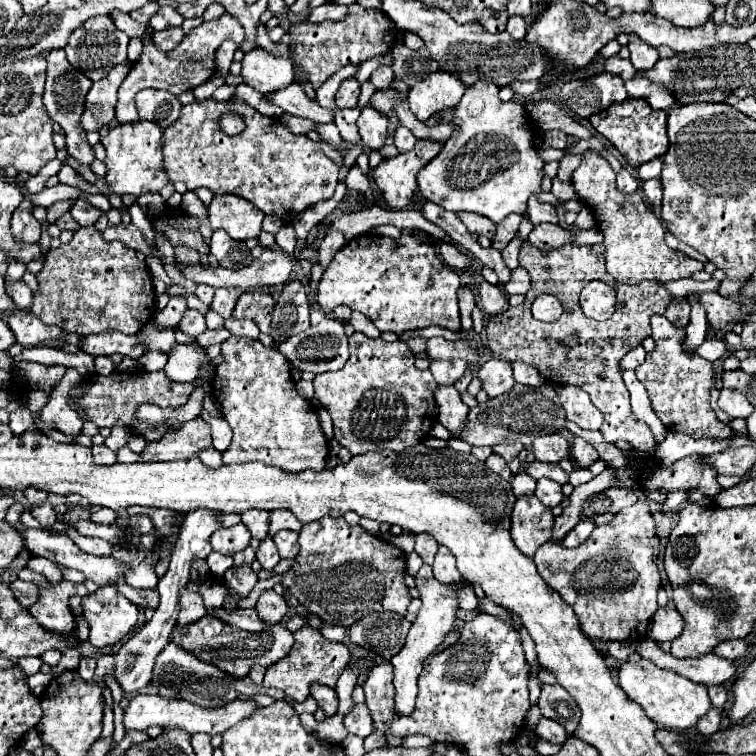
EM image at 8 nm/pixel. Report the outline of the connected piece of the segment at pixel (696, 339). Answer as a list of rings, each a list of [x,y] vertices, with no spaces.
[[[690,294],[688,296],[688,302],[692,306],[692,312],[690,314],[690,324],[686,326],[686,346],[688,348],[694,348],[698,344],[702,344],[706,340],[706,334],[708,334],[708,326],[706,326],[706,316],[704,316],[704,310],[698,306],[698,294]]]

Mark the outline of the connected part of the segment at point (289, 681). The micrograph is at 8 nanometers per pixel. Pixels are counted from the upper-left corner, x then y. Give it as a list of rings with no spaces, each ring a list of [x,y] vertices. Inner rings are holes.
[[[304,626],[300,628],[296,634],[296,644],[292,646],[292,650],[286,654],[284,660],[272,664],[266,668],[266,676],[262,686],[264,688],[280,688],[286,692],[286,696],[290,696],[296,702],[302,702],[310,696],[310,684],[318,682],[318,684],[326,684],[330,688],[336,686],[338,676],[342,674],[342,670],[348,666],[348,648],[344,644],[338,642],[330,642],[326,640],[318,630]]]

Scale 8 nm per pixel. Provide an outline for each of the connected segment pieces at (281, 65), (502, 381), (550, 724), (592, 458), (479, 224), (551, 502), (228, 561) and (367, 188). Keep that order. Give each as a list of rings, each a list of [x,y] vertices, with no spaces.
[[[254,48],[242,58],[242,78],[254,90],[266,94],[290,86],[294,80],[294,68],[288,60],[276,58],[262,48]]]
[[[492,358],[488,360],[480,372],[478,372],[478,378],[482,382],[482,390],[494,398],[494,396],[500,396],[500,394],[506,394],[508,390],[512,390],[514,386],[514,378],[512,378],[512,366],[504,360],[498,360],[498,358]]]
[[[540,718],[534,732],[540,738],[548,740],[550,744],[564,744],[568,740],[568,732],[564,730],[564,726],[560,726],[556,720],[548,720],[548,718]]]
[[[562,430],[562,434],[572,440],[572,456],[574,456],[574,460],[576,460],[576,464],[578,464],[580,468],[590,468],[590,464],[598,460],[598,452],[596,452],[584,438],[574,436],[574,434],[568,432],[568,430]]]
[[[462,212],[460,214],[460,220],[464,222],[464,226],[470,230],[470,232],[476,232],[478,236],[486,236],[492,240],[492,234],[496,234],[496,224],[480,214],[472,214],[472,212]]]
[[[540,478],[540,480],[538,480],[538,486],[536,486],[534,496],[536,496],[542,504],[546,504],[546,506],[550,506],[550,508],[556,506],[556,504],[560,504],[562,498],[564,498],[560,484],[554,482],[554,480],[550,480],[550,478]]]
[[[212,551],[206,559],[209,570],[218,578],[221,578],[226,570],[233,566],[233,558],[228,555],[223,555]]]
[[[354,164],[346,176],[346,188],[348,190],[356,190],[356,192],[362,192],[364,198],[366,198],[366,204],[368,206],[374,206],[374,194],[372,194],[372,184],[368,180],[368,176],[362,174],[362,170]]]

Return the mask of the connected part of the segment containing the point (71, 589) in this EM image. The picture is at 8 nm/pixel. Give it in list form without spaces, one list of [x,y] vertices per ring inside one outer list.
[[[62,580],[48,588],[38,586],[38,590],[40,598],[36,600],[36,606],[28,608],[36,622],[54,634],[72,634],[76,630],[76,618],[68,606],[68,598],[76,592],[86,592],[86,586]]]

